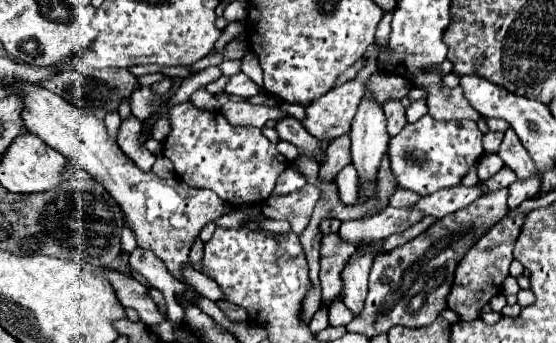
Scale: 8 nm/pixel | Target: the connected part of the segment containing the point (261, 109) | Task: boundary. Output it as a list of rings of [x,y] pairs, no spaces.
[[[226,102],[220,110],[230,124],[238,126],[256,126],[262,128],[268,120],[286,116],[278,106],[254,106],[248,102]]]

